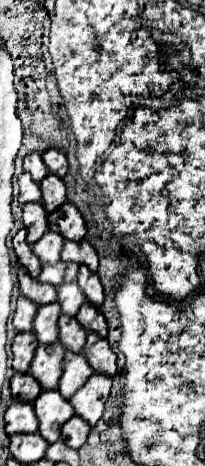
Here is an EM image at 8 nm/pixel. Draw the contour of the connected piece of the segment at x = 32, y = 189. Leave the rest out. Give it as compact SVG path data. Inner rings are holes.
M21 173L19 175L19 203L25 205L25 203L35 203L35 201L41 201L41 187L39 183L33 181L31 173Z

